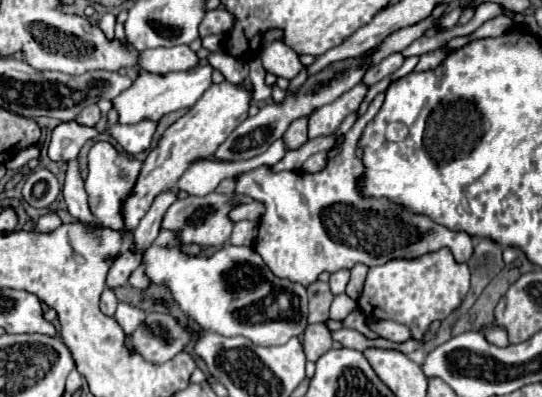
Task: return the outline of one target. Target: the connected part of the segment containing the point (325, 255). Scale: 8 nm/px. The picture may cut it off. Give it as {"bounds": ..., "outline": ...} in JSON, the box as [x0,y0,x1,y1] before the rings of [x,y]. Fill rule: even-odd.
{"bounds":[235,93,473,287],"outline":[[[379,93],[371,101],[365,117],[361,117],[345,135],[323,171],[275,173],[271,167],[257,167],[235,177],[237,193],[265,205],[265,215],[257,227],[255,251],[259,251],[267,267],[277,277],[287,277],[307,287],[323,271],[333,273],[339,269],[351,269],[355,263],[375,267],[379,263],[387,263],[387,259],[399,257],[415,259],[415,255],[439,251],[439,247],[451,247],[459,263],[471,257],[473,239],[469,235],[439,227],[439,223],[431,223],[425,215],[407,215],[407,211],[391,207],[387,199],[363,199],[363,195],[355,191],[355,179],[363,175],[363,165],[355,155],[357,139],[365,123],[379,111],[383,97],[385,93]]]}

